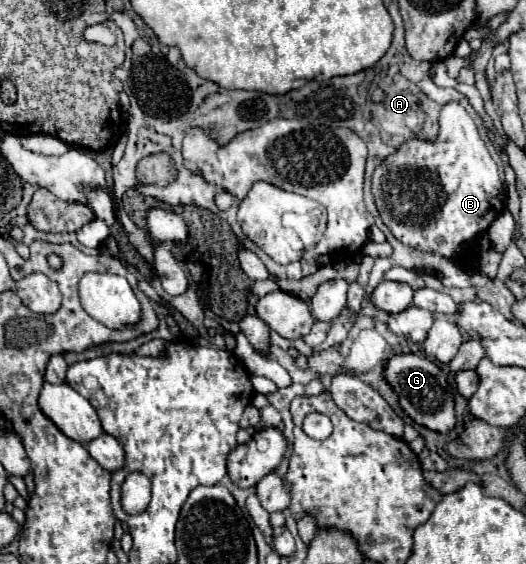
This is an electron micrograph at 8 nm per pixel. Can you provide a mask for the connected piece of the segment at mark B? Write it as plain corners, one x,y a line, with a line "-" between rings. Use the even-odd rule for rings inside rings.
450,101
440,113
440,133
434,143
410,141
404,143
394,155
380,163
372,177
372,193
382,221
392,231
392,235
420,251
430,251
442,255
450,261
458,259
464,251
472,247
478,235
486,233
490,223
504,211
504,183
498,177
498,165
486,149
478,127
470,113
458,103

